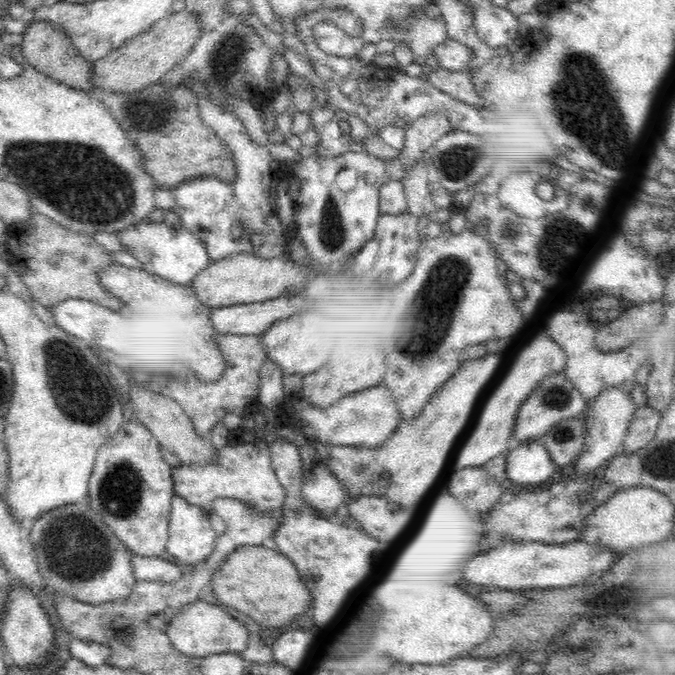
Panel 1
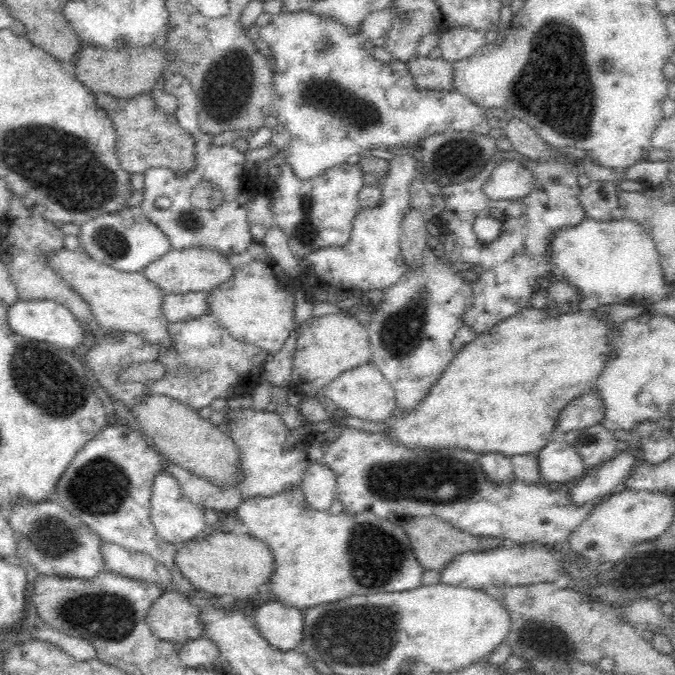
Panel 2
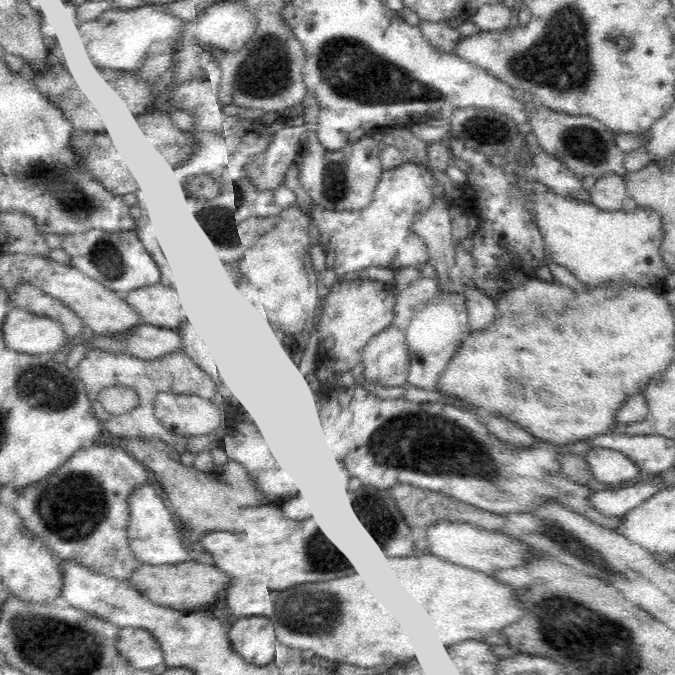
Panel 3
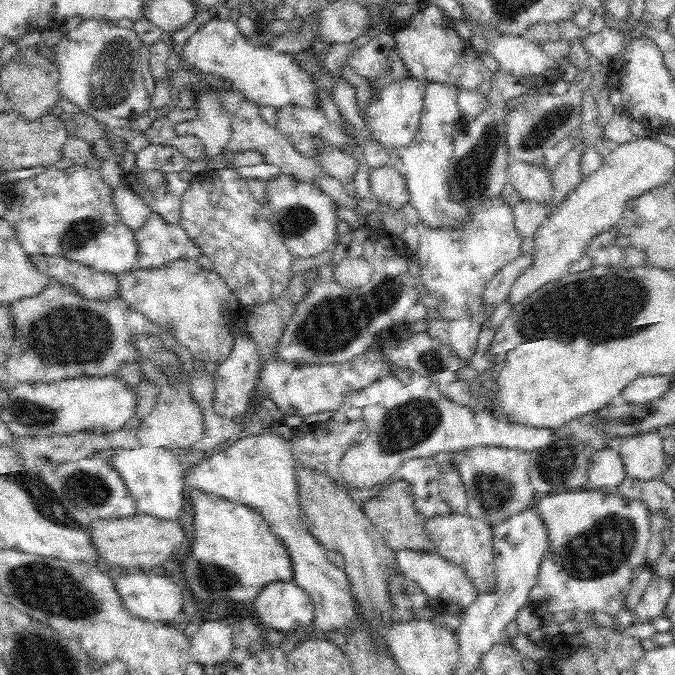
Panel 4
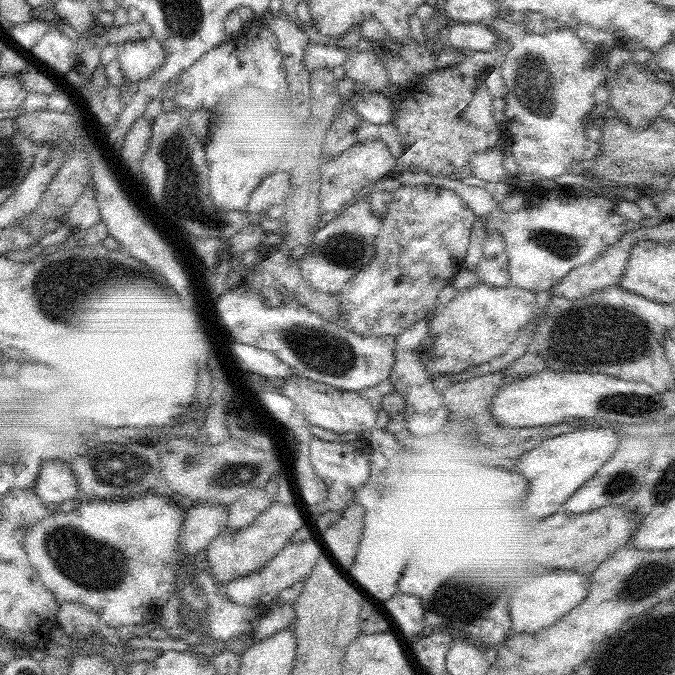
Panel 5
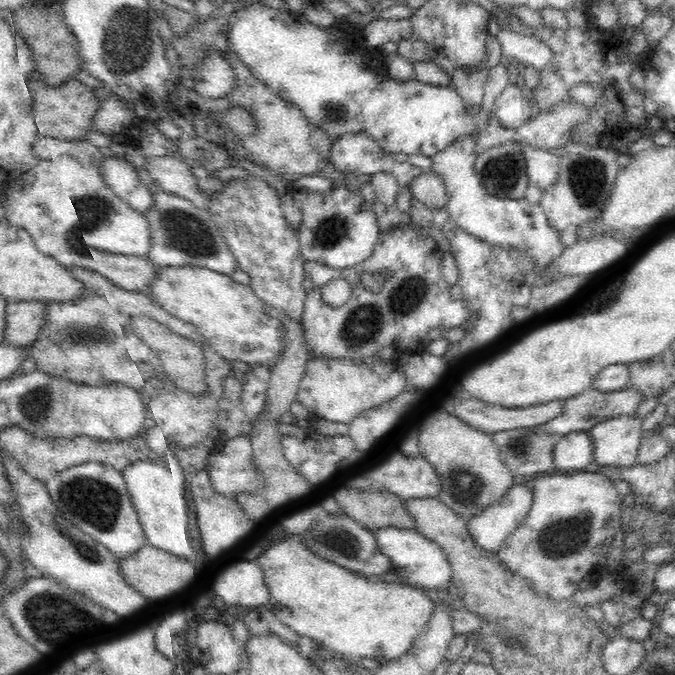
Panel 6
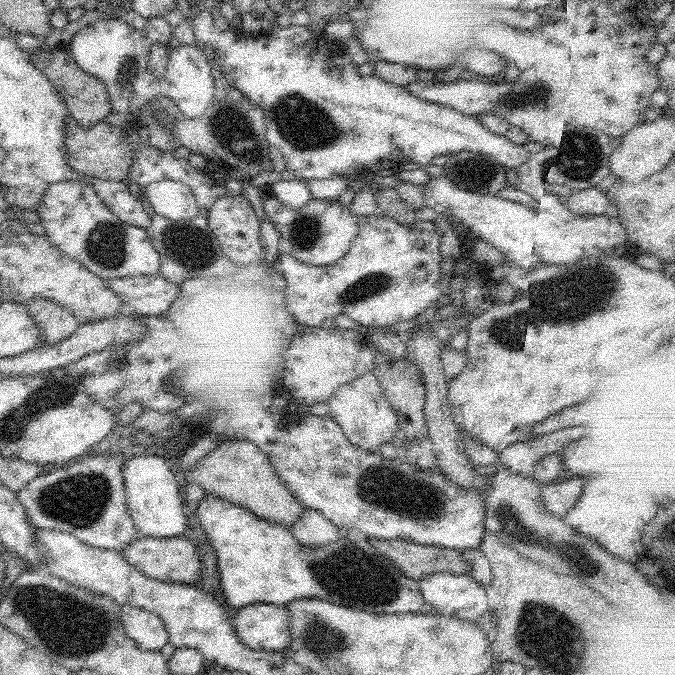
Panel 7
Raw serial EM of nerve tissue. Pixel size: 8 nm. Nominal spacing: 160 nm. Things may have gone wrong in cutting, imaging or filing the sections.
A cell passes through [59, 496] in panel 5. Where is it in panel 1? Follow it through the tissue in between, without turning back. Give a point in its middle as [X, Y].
[526, 464]

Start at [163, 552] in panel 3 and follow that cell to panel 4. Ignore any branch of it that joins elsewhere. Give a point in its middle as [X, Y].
[156, 478]

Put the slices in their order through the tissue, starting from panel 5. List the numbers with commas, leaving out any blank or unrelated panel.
5, 4, 6, 7, 3, 2, 1

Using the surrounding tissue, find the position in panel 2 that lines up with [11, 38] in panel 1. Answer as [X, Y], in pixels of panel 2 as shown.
[18, 24]

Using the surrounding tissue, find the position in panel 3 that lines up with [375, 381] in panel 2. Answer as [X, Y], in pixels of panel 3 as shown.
[392, 343]

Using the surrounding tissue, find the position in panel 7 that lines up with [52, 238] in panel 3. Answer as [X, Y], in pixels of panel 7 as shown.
[56, 224]

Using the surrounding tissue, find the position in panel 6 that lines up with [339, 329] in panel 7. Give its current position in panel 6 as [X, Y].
[364, 344]

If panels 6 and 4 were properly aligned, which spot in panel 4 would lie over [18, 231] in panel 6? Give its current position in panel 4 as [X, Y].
[12, 231]

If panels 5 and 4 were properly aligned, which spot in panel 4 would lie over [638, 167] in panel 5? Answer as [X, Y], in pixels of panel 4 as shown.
[3, 159]

